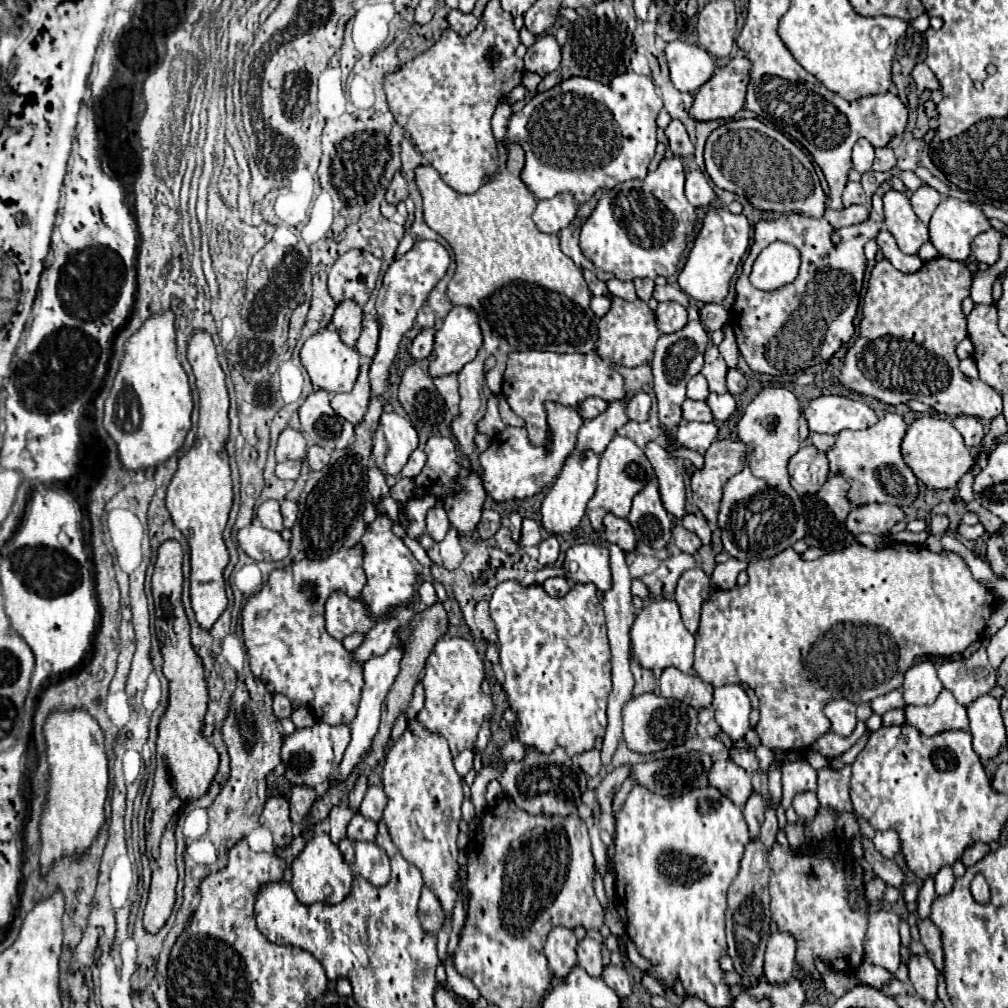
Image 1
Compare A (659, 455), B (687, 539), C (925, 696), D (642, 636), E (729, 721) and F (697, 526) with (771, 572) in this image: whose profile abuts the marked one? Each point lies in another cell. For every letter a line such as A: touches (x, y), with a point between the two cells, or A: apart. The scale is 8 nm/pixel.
A: apart
B: apart
C: touches (905, 673)
D: touches (693, 653)
E: touches (732, 683)
F: apart

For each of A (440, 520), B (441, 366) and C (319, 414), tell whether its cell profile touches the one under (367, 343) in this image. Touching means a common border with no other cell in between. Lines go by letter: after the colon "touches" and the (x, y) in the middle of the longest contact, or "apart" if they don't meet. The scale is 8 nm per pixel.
A: apart
B: apart
C: apart

